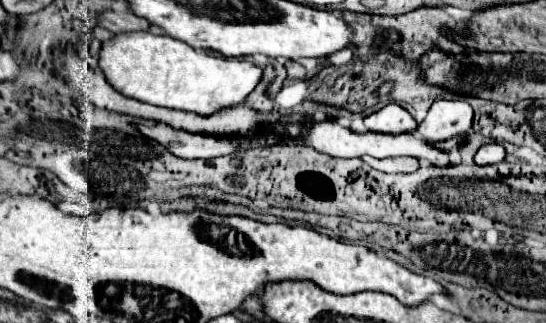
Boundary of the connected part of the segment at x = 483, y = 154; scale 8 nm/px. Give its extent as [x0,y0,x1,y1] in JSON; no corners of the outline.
[475,144,505,166]

